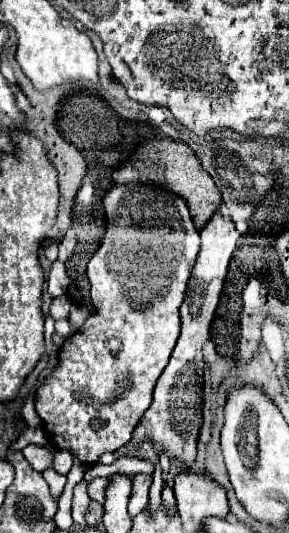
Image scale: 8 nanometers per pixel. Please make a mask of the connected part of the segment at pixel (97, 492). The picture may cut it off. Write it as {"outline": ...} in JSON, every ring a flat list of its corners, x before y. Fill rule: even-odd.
{"outline":[[96,477,88,483,88,495,98,501,98,503,104,503,104,487,108,487,108,479,104,477]]}

